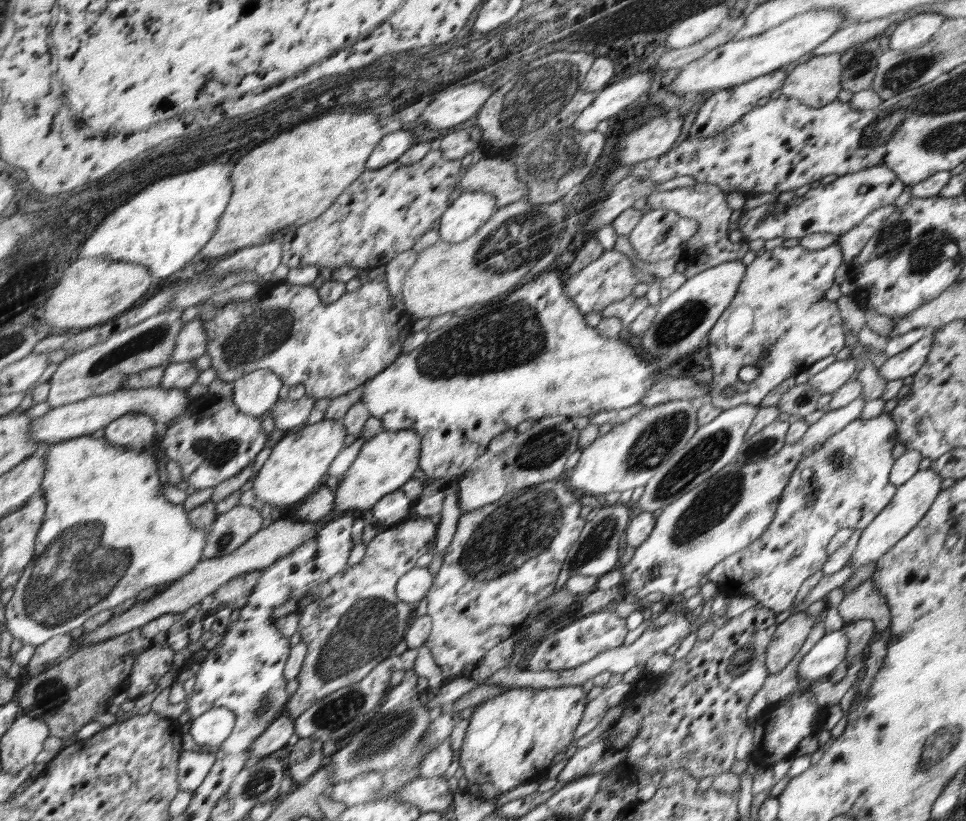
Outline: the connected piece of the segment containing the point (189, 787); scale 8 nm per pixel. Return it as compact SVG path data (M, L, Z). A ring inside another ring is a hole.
M186 751L180 760L182 791L198 791L216 765L216 752Z

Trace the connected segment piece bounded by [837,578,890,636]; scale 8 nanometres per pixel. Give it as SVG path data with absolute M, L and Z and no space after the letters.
M871 578L846 593L837 609L846 623L862 619L873 620L876 636L886 635L889 629L890 607L886 603L886 595L882 595L878 587L874 587Z

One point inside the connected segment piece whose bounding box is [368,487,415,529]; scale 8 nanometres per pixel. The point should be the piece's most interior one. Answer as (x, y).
(393, 508)

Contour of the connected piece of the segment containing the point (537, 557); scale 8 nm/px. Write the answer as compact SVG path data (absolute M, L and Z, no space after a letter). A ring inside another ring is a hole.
M565 479L549 480L534 488L512 491L503 496L504 500L488 504L488 508L478 508L460 516L456 532L443 554L440 570L426 593L427 615L432 626L424 645L430 649L434 662L442 670L443 684L460 677L470 677L480 659L492 647L511 638L535 606L555 592L568 551L579 539L580 530L586 524L586 519L580 518L582 504L574 495Z

